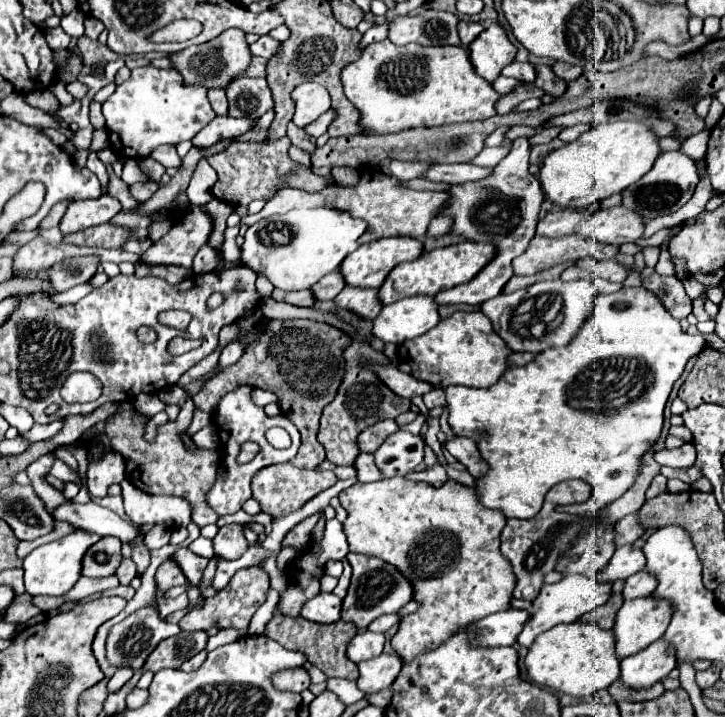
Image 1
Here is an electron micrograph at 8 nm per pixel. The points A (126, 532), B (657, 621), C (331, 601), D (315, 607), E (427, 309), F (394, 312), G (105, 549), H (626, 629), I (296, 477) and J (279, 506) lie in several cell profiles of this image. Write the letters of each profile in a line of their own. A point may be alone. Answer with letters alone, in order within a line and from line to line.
A
B H
C D
E F
G
I J

